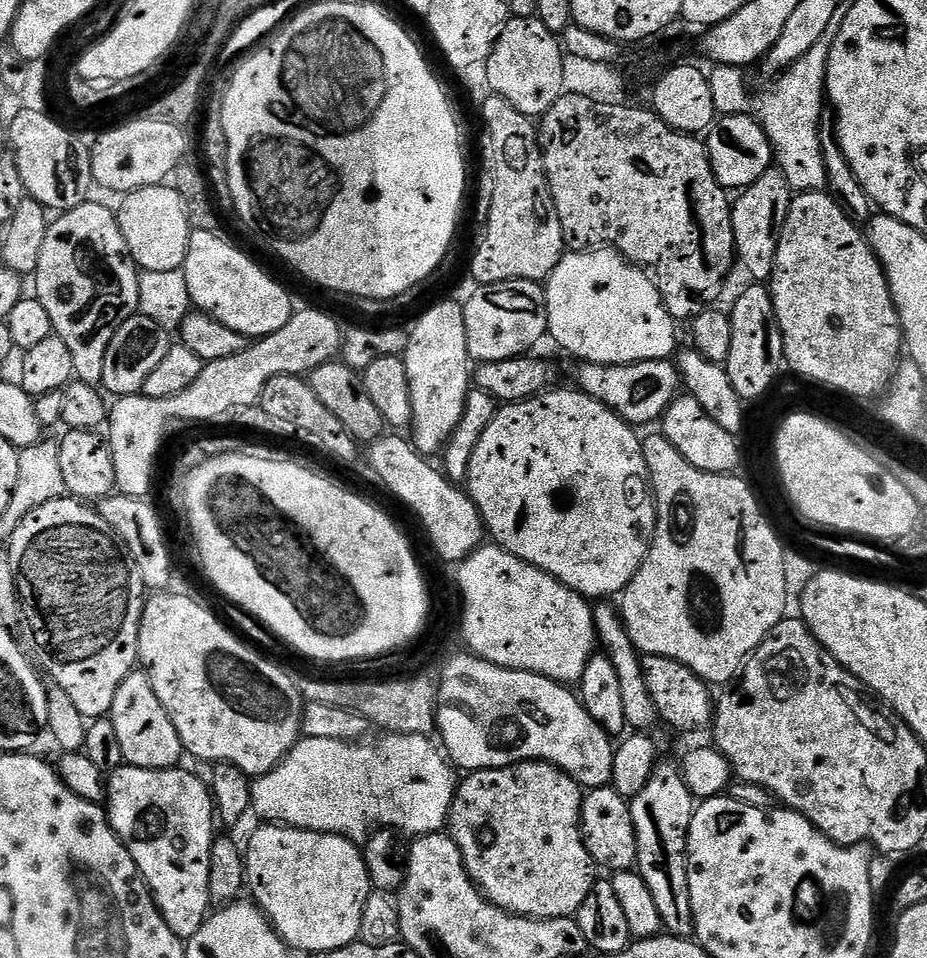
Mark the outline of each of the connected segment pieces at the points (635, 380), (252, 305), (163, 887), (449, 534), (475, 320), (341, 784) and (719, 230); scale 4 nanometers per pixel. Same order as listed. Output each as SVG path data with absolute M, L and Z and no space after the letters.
M671 359L667 360L647 360L637 364L589 364L587 362L579 365L580 369L576 372L575 383L580 391L590 394L598 402L602 402L612 412L617 412L622 419L633 426L640 424L652 424L661 419L676 399L682 388L680 373Z
M193 231L182 269L191 303L222 322L222 326L249 338L269 336L274 330L282 330L294 311L287 290L278 281L271 280L242 249L235 248L221 236L219 231Z
M121 766L107 777L107 781L106 811L112 829L126 846L130 858L134 858L141 876L148 883L152 899L155 900L166 926L170 926L170 930L174 930L180 940L186 942L194 938L194 934L202 930L210 915L207 891L210 885L211 848L214 841L214 801L209 785L205 781L203 784L194 773L187 772L184 766L166 770Z
M385 434L371 441L368 448L368 464L372 472L420 519L432 548L449 566L465 560L471 552L481 547L485 539L484 519L476 509L476 503L463 487L457 486L444 475L439 467L427 464L417 452L411 439L400 434Z
M511 280L497 284L482 284L475 289L469 300L463 301L464 321L466 322L466 346L468 359L477 365L486 362L502 362L515 356L531 353L532 347L548 336L548 311L543 287L534 280Z
M398 733L380 737L377 744L334 738L303 737L297 740L277 768L252 780L254 812L264 822L344 836L357 842L367 840L382 828L390 828L408 838L445 831L458 787L457 773L445 753L435 743L432 745L428 736Z
M576 94L562 95L558 98L558 102L554 102L554 106L550 106L550 110L545 112L542 119L538 124L538 139L540 141L540 153L544 159L544 176L548 180L548 189L552 195L552 201L554 206L558 210L558 218L562 222L562 238L564 239L565 249L573 252L587 252L593 248L606 247L613 249L620 253L621 256L625 256L626 259L645 270L650 270L650 275L656 282L656 289L658 294L662 298L662 302L666 306L666 310L672 315L672 319L677 322L688 322L691 321L692 317L703 312L705 308L715 305L716 299L720 296L720 291L724 288L724 283L728 280L728 271L731 270L732 264L734 268L734 261L736 260L736 243L734 242L734 234L732 233L732 204L730 203L729 193L724 189L721 184L716 180L716 175L712 172L712 167L708 162L708 149L703 139L697 138L695 135L687 132L676 132L670 126L666 126L666 122L662 122L660 117L655 112L649 110L647 107L644 108L630 108L627 103L622 105L602 105L600 102L594 102L593 99L578 97Z

